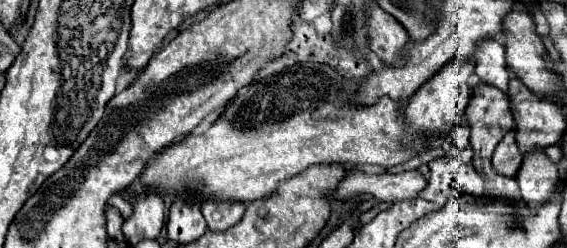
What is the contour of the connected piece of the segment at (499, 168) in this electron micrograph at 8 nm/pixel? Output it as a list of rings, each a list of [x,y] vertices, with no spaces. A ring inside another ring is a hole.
[[[509,131],[493,153],[493,169],[499,175],[513,177],[517,175],[522,161],[523,156],[515,145],[515,131]]]

